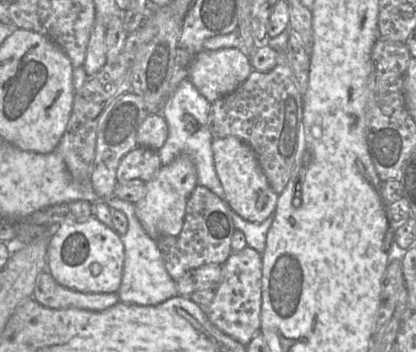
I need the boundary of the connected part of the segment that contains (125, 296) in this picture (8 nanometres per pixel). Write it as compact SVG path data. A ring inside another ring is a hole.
M114 196L107 200L107 203L112 210L121 211L128 221L127 232L122 237L124 266L121 285L117 292L120 302L153 306L177 296L177 282L167 272L157 242L149 237L139 222L135 212L135 204Z

